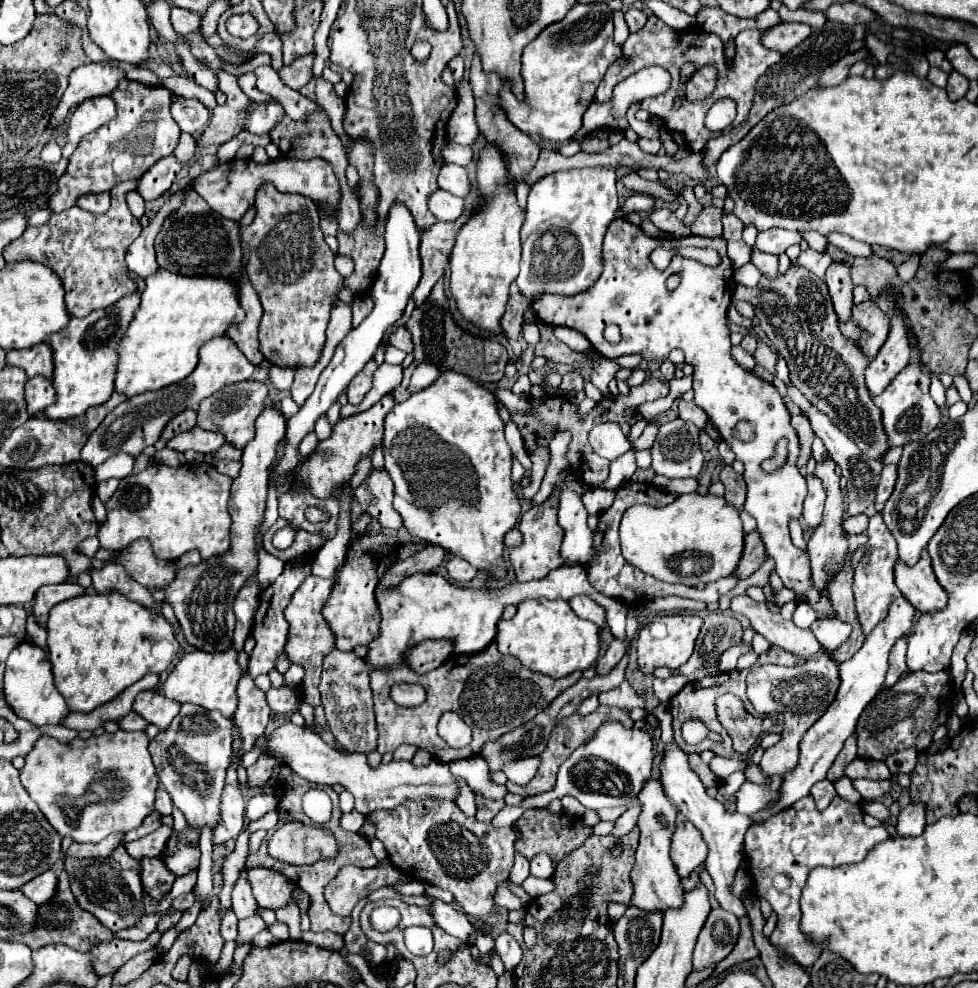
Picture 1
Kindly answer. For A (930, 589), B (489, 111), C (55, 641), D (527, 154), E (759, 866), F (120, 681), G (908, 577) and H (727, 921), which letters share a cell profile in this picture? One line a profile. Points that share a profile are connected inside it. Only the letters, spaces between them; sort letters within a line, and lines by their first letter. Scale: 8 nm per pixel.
A G
B D
C F
E
H

